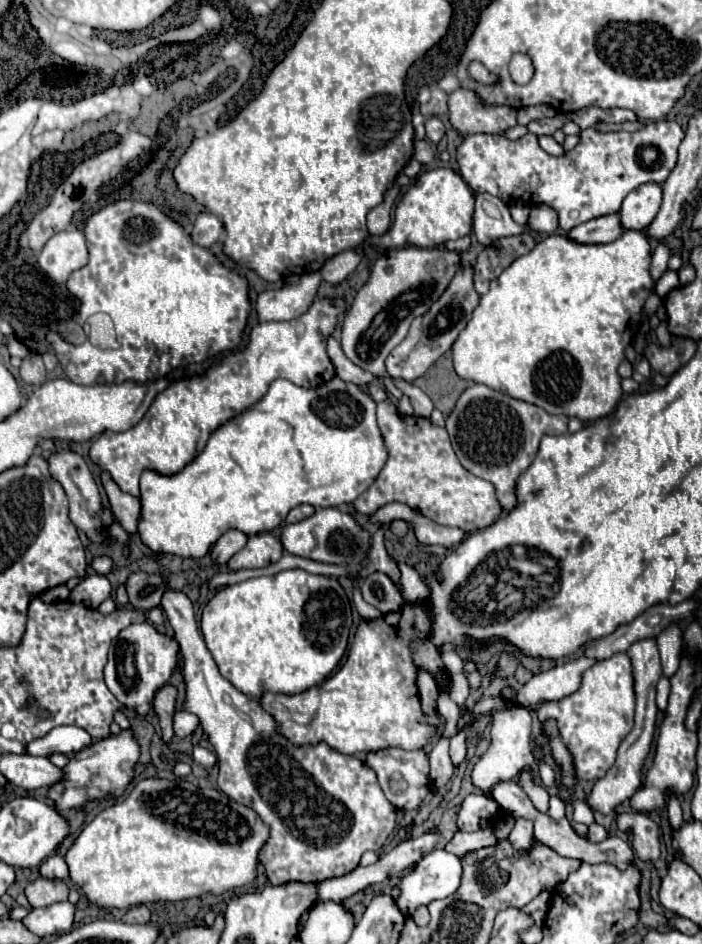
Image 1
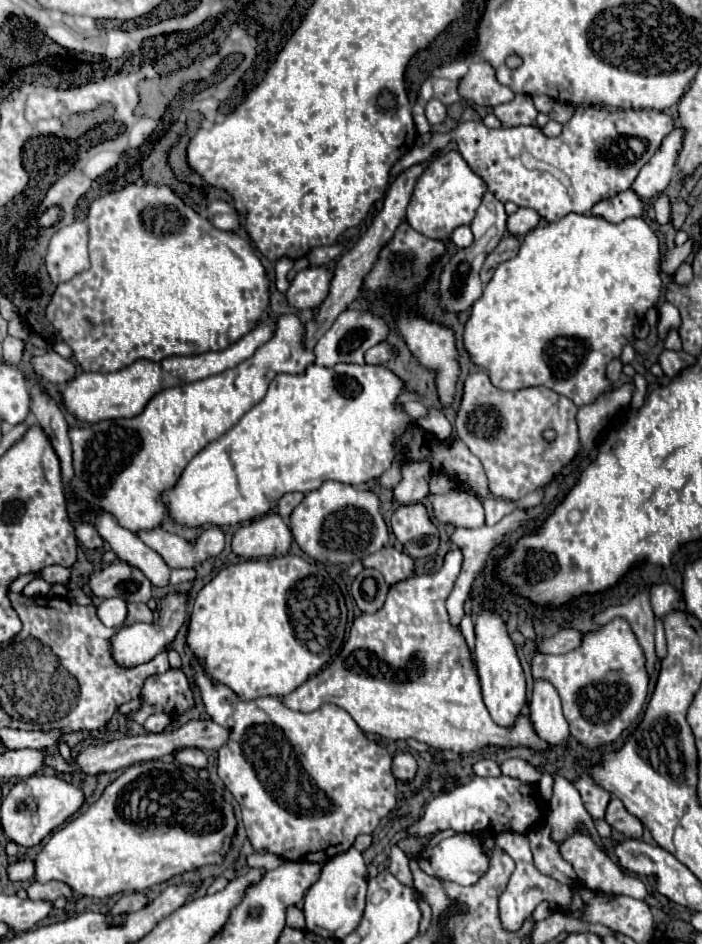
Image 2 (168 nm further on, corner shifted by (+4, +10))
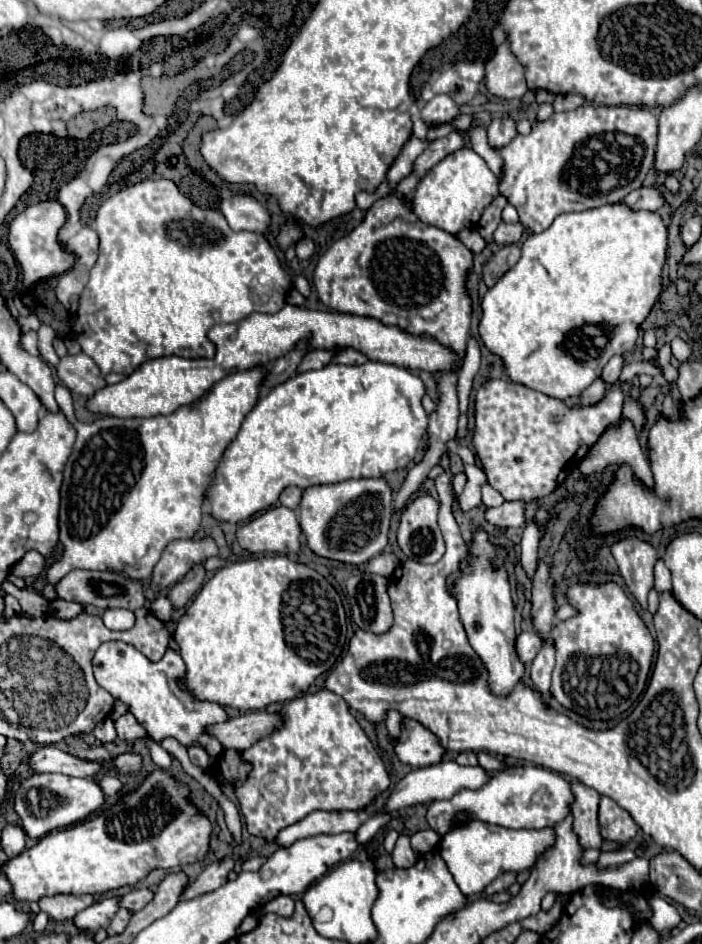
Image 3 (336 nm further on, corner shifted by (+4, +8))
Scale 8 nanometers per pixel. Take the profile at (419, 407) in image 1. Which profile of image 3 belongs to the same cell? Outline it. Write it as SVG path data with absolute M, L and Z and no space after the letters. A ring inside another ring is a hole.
M316 349L316 351L308 351L302 359L302 363L298 365L298 373L310 371L310 369L322 369L324 365L330 363L334 351L324 351L324 349Z

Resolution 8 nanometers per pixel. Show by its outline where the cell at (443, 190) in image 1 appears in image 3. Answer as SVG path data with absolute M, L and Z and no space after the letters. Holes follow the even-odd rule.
M464 147L444 157L418 181L412 201L416 215L424 223L436 225L456 235L462 229L478 227L484 207L490 205L490 201L494 201L496 197L498 197L498 179L474 149Z

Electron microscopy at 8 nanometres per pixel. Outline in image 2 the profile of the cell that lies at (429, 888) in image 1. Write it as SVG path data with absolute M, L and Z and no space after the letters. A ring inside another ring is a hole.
M458 833L450 839L440 841L438 845L422 851L416 861L420 869L426 871L426 875L432 875L442 881L456 881L458 885L474 885L488 869L488 857L482 853L482 843L470 833Z

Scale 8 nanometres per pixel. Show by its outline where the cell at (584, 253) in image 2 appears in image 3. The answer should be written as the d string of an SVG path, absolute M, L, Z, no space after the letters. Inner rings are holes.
M626 203L602 205L598 209L588 209L588 211L580 211L580 213L564 213L560 217L556 217L554 223L546 231L530 235L524 241L520 261L506 275L502 275L500 281L484 295L484 299L482 299L482 319L480 319L478 333L484 341L484 345L492 353L502 357L506 373L512 381L522 383L530 389L542 391L544 395L554 397L554 399L564 401L568 397L576 397L600 377L602 367L608 363L608 359L612 355L622 355L622 353L630 351L636 345L638 327L648 317L650 309L656 303L658 293L662 291L662 269L664 269L664 263L666 263L666 249L668 249L668 229L666 229L666 225L664 225L664 221L658 213L634 211Z

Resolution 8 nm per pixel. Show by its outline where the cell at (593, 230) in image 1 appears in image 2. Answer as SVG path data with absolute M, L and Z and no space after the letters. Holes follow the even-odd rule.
M624 191L622 195L604 199L598 207L592 207L588 215L598 215L608 223L622 223L628 217L638 217L642 213L642 199L634 191Z

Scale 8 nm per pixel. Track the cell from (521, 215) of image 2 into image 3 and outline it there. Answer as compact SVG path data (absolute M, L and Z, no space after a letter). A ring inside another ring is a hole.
M500 223L498 229L494 231L492 241L496 245L512 245L518 243L522 235L524 235L524 227L520 223Z

